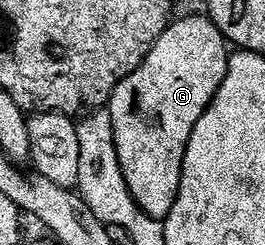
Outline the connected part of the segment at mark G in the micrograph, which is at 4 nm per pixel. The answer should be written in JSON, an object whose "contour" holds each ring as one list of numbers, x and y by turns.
{"contour":[[210,16,203,17,183,17,172,20,167,30,161,35,161,39,157,39,157,43,153,47,153,51,149,51,149,55,145,55,145,59,141,63,141,67,137,67,137,71,133,71,125,78,113,91,109,102,109,112,113,119,113,139,117,147,117,159,121,163,121,175,125,175,125,183,129,187,129,191,133,195,133,199,137,203,137,207,141,207,141,211,145,211,145,215,149,215,153,219,164,222,167,220,169,211,173,211,173,203,177,203,177,195,181,187,181,175,183,174,183,164,185,163,185,151,189,147,189,139,193,135,193,131,197,127,197,123,201,119,201,115,205,115,205,111,213,103,213,99,217,95,217,91,221,87,221,83,227,74,227,59,229,56,229,42,223,36,211,20]]}

